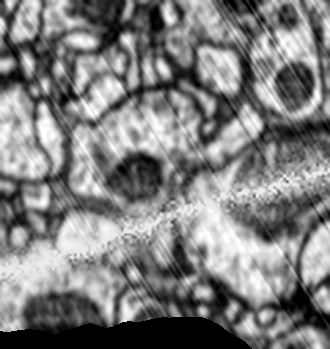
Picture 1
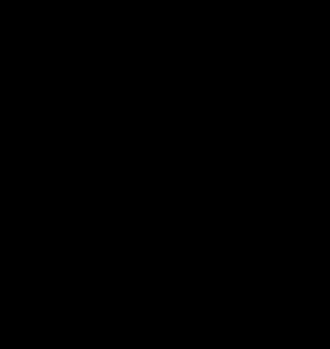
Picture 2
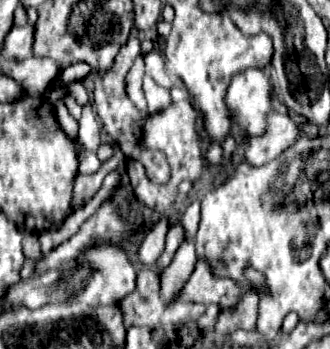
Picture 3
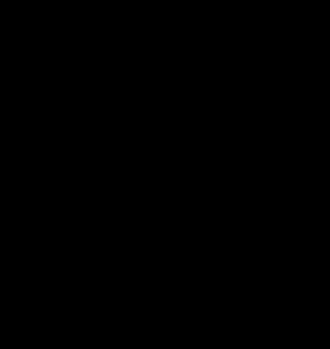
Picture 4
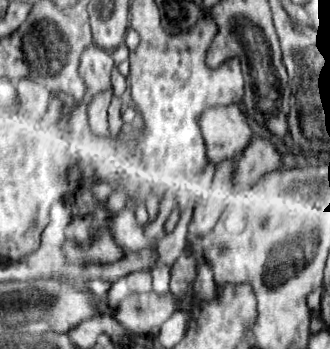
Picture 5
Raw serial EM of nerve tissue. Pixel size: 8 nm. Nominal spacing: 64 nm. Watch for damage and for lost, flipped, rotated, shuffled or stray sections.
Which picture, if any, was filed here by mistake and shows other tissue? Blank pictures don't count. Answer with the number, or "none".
none

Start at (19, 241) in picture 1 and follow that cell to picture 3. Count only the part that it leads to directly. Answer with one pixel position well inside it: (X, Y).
(31, 248)

